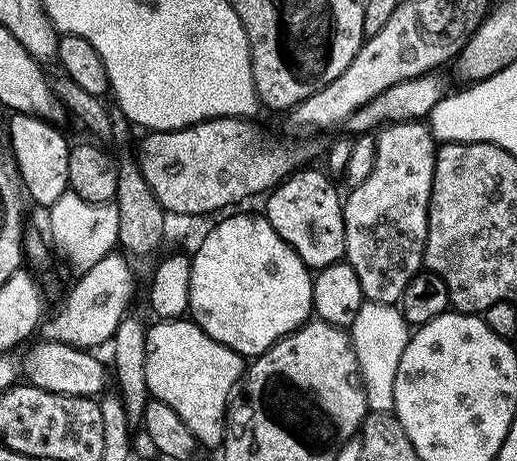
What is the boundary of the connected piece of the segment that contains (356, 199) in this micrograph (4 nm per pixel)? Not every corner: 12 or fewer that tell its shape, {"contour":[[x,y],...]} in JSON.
{"contour":[[422,120],[374,138],[343,201],[345,260],[398,306],[424,268],[437,142]]}

